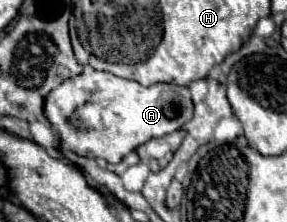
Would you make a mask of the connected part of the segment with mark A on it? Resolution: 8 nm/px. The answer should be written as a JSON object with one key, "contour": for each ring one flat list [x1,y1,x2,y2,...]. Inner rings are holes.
{"contour":[[85,65,81,75,63,81,47,95,45,115,53,129,57,129,61,143,73,153,83,157,101,157,107,163,119,163,127,153,135,151,145,141,181,129,193,117,193,103,187,87,179,89,171,83,143,87,137,81,121,79,105,71,95,71,90,65],[71,115,77,127,69,121]]}

